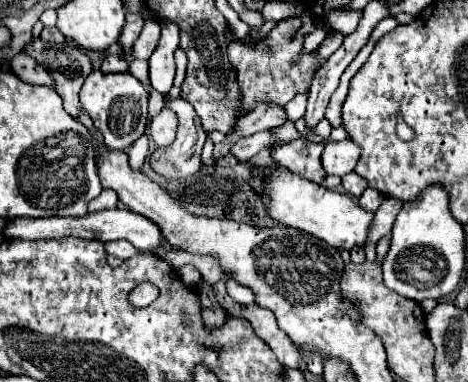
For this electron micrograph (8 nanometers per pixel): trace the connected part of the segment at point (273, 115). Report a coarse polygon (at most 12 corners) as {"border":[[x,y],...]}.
{"border":[[275,104],[235,120],[225,140],[215,144],[215,160],[255,132],[285,124],[285,110]]}

